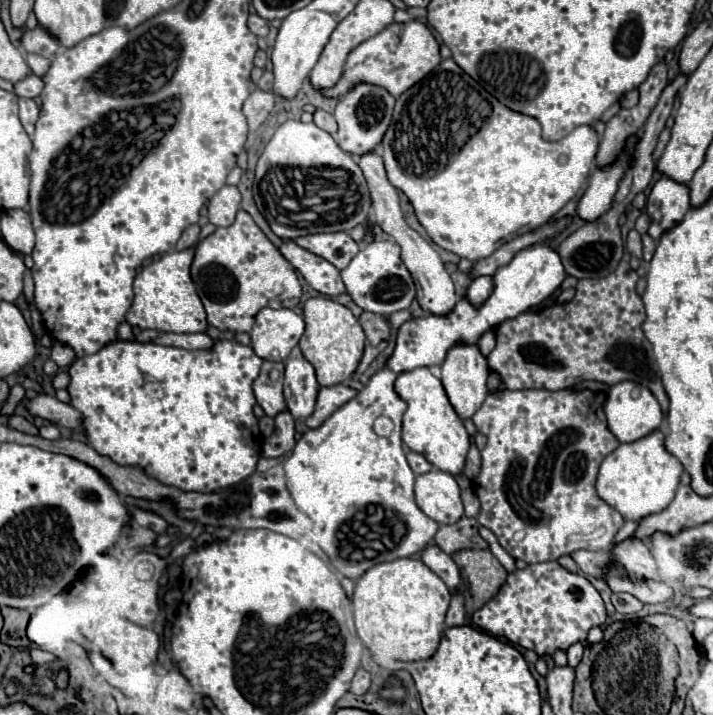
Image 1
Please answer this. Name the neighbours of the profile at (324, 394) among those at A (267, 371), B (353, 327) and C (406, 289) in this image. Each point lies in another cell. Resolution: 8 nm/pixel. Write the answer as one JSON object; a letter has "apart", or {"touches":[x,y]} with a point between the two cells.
{"A":"apart","B":{"touches":[334,384]},"C":"apart"}

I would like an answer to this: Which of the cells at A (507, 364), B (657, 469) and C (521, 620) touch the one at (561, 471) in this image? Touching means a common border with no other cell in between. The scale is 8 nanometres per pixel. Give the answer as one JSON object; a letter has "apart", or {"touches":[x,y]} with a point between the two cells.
{"A":{"touches":[528,388]},"B":{"touches":[597,493]},"C":{"touches":[542,561]}}

